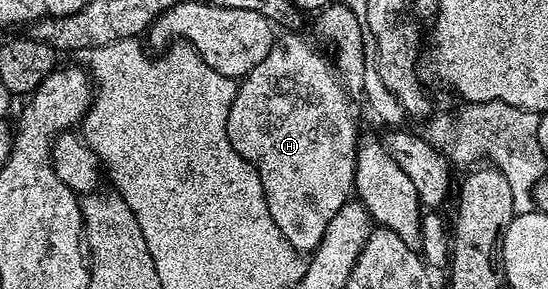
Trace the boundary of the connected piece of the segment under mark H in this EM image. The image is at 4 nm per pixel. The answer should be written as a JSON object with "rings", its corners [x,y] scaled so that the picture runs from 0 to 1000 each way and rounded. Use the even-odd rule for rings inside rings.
{"rings":[[[546,114],[511,118],[496,149],[491,183],[484,183],[476,225],[469,225],[451,260],[445,260],[431,298],[425,363],[418,377],[414,457],[425,516],[432,516],[432,529],[440,529],[440,543],[447,557],[454,557],[454,571],[462,571],[462,585],[476,612],[480,692],[491,709],[491,737],[505,779],[509,810],[524,824],[527,848],[535,848],[538,869],[568,875],[593,820],[593,792],[600,792],[600,765],[608,765],[608,751],[615,751],[615,723],[622,723],[622,709],[630,709],[642,685],[648,657],[648,533],[655,512],[659,443],[648,429],[648,370],[641,360],[641,329],[626,304],[626,287],[619,277],[617,253],[604,235],[602,211],[564,138],[551,135],[549,125],[538,118]]]}

